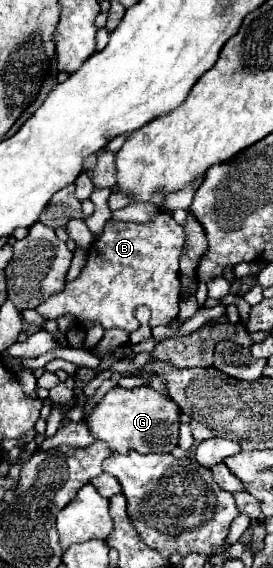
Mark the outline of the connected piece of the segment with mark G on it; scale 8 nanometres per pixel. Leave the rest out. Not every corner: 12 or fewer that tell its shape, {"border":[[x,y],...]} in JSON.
{"border":[[114,386],[86,424],[120,454],[172,452],[180,408]]}

